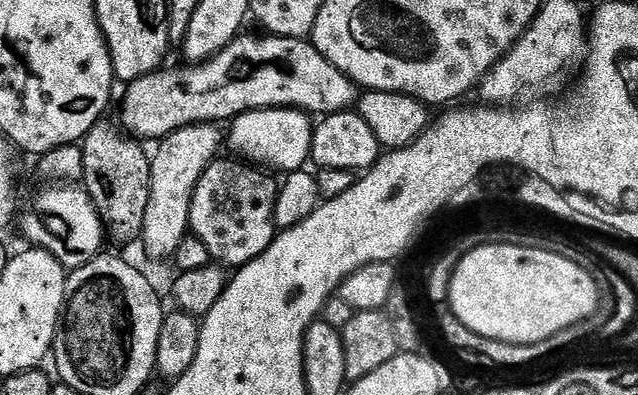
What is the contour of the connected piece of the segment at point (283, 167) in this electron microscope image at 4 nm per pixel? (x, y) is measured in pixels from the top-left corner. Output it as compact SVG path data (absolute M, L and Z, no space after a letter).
M263 108L231 121L229 128L232 129L226 132L226 144L237 152L233 153L241 161L253 166L279 174L298 172L309 163L312 155L313 127L313 117L298 108Z

